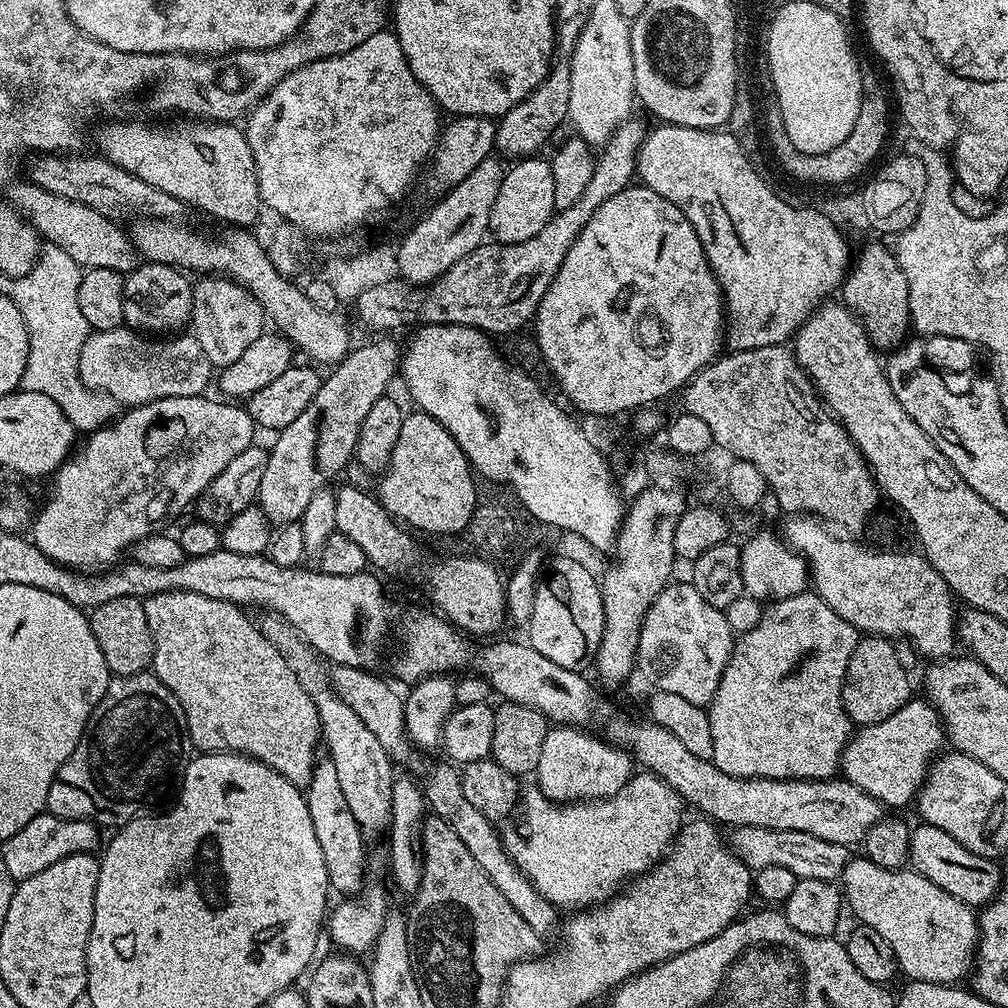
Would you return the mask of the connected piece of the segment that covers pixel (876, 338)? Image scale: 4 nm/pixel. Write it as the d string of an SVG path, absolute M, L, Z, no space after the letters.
M868 244L857 256L855 253L848 275L844 277L843 292L843 303L847 304L860 320L860 325L866 330L868 341L874 349L895 350L909 339L912 315L906 274L902 274L902 266L898 266L891 247Z

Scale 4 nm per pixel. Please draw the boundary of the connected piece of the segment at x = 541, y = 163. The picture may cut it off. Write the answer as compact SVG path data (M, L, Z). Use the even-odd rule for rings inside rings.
M520 158L516 164L507 169L502 178L502 190L498 190L498 198L494 202L494 210L490 210L490 226L488 231L493 241L502 244L526 242L526 238L534 238L542 226L556 212L554 206L554 174L551 163L541 158Z

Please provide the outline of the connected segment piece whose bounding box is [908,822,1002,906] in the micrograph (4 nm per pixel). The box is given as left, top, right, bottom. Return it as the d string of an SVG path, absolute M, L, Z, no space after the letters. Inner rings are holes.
M917 823L912 828L910 834L910 854L908 859L911 867L926 878L930 878L930 882L934 882L934 886L942 886L942 890L946 890L946 894L954 894L954 898L958 898L963 904L969 906L983 906L989 904L995 898L996 893L1000 891L1002 877L1000 877L1000 868L995 859L987 856L979 856L974 854L974 850L966 850L966 846L962 846L962 842L954 842L954 838L950 838L950 834L946 834L946 830L938 830L938 826Z

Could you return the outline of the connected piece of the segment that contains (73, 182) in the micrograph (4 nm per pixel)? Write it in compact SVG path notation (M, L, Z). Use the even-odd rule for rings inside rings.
M99 154L84 155L33 155L32 165L26 172L27 179L54 194L62 194L62 198L70 198L70 202L82 202L82 206L90 206L90 210L98 210L98 214L117 222L131 221L133 218L174 220L183 217L183 212L186 212L182 201L150 186L150 182L142 182L142 178L122 170Z

